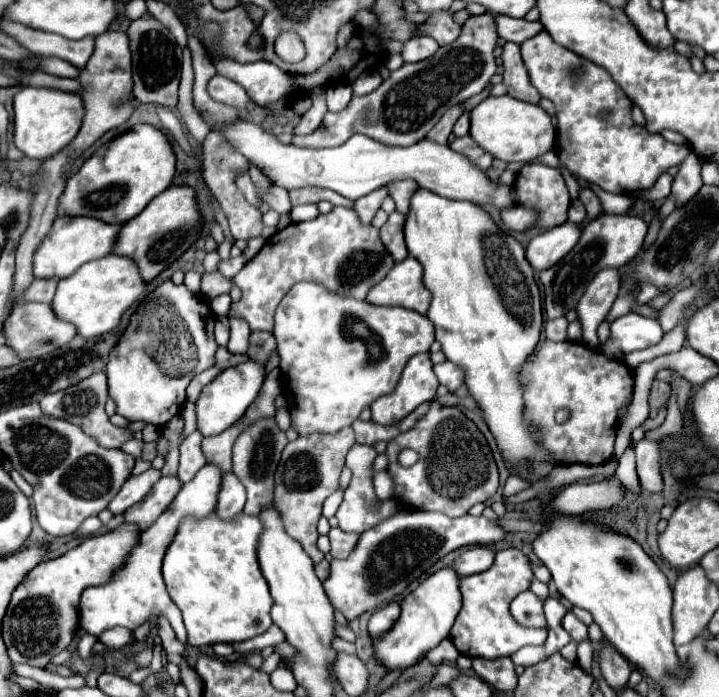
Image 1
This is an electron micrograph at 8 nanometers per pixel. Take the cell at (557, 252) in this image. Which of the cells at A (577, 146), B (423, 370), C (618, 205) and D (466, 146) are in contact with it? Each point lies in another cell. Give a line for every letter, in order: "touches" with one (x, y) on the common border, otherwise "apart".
A: apart
B: apart
C: apart
D: apart

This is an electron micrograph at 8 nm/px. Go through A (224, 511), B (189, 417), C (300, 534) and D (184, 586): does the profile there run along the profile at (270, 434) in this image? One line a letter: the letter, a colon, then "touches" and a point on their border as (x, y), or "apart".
A: touches (244, 488)
B: apart
C: touches (275, 472)
D: touches (249, 514)

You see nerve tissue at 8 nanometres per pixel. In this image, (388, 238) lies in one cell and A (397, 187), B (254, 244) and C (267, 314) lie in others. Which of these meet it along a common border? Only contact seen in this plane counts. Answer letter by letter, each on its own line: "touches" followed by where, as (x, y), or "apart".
A: touches (400, 212)
B: apart
C: touches (385, 246)

